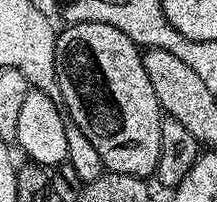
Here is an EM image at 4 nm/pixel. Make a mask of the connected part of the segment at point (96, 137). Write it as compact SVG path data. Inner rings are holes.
M79 22L78 24L68 25L64 30L66 32L62 31L58 35L57 53L55 54L59 90L63 90L64 111L74 120L75 125L79 126L83 134L87 136L88 141L95 146L95 150L101 155L104 167L108 171L122 172L142 178L152 177L157 171L157 163L159 162L159 130L161 129L163 113L159 98L155 98L155 89L151 86L151 78L147 78L147 70L143 70L142 49L138 48L135 42L131 42L131 38L127 38L127 34L123 34L123 30L115 30L115 26L107 26L107 22Z

